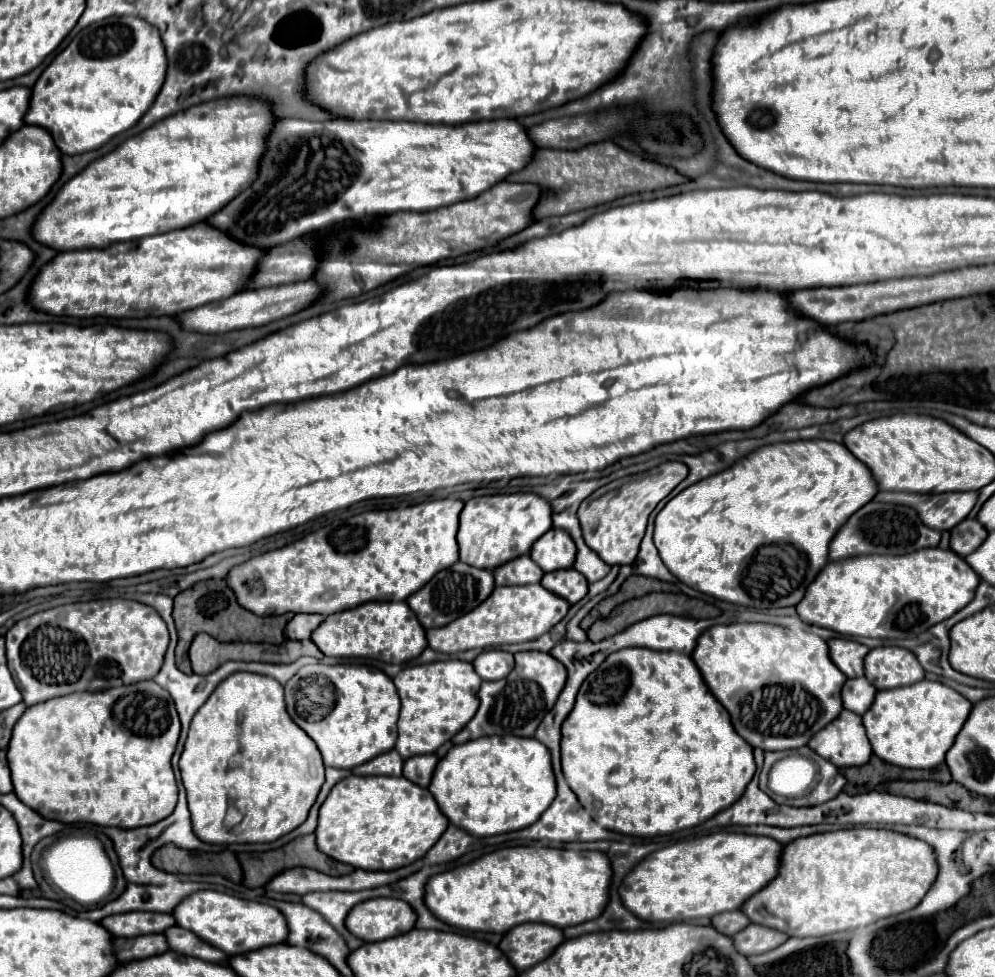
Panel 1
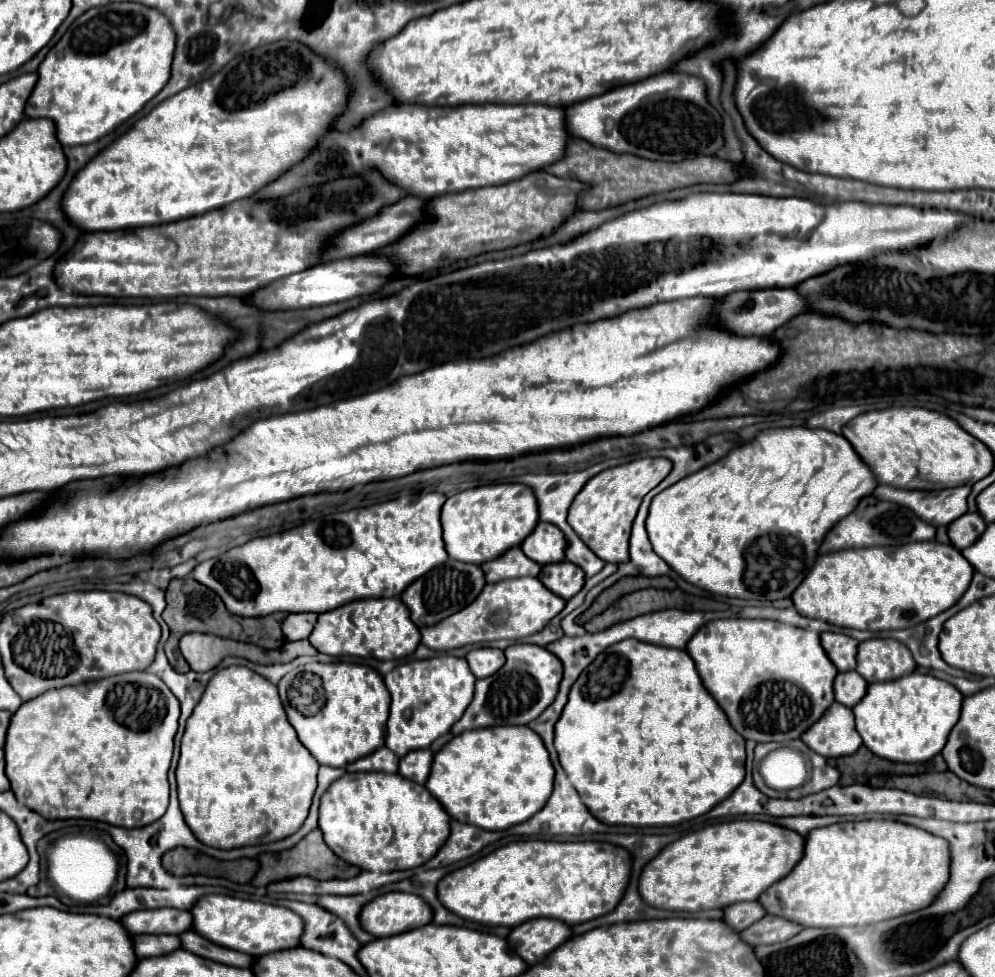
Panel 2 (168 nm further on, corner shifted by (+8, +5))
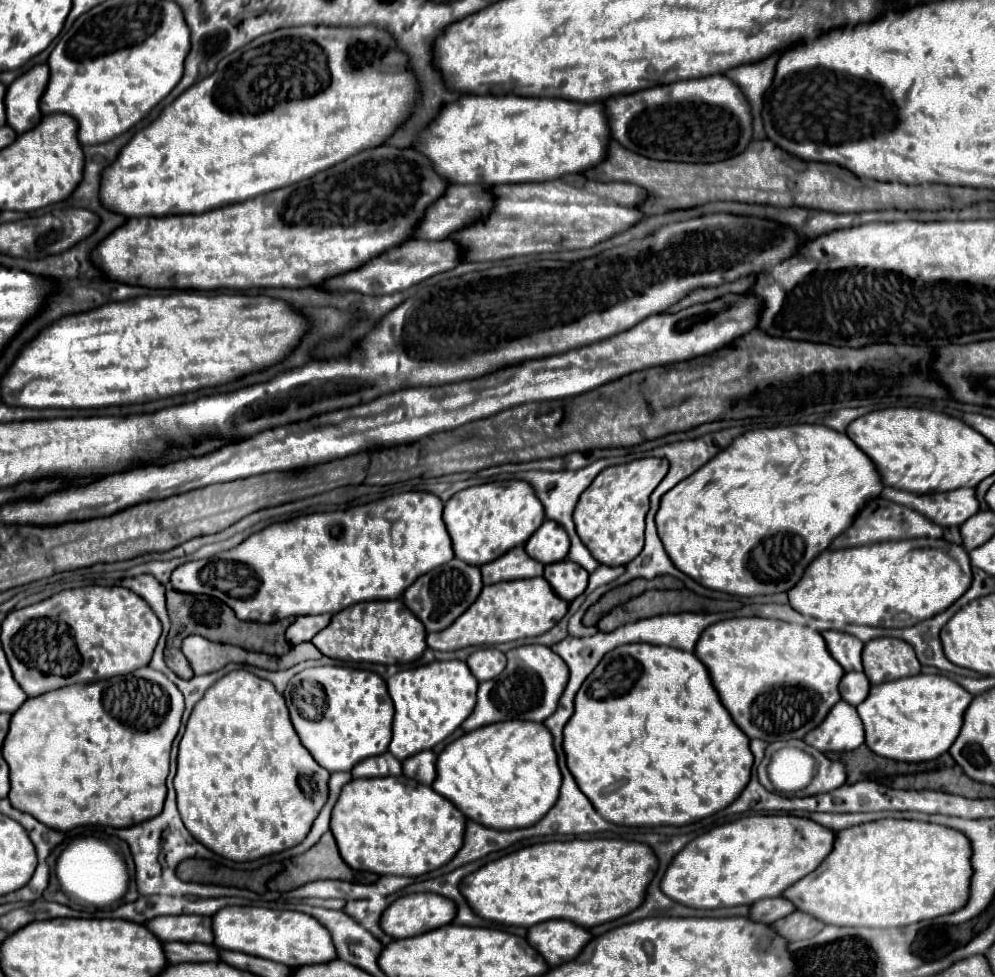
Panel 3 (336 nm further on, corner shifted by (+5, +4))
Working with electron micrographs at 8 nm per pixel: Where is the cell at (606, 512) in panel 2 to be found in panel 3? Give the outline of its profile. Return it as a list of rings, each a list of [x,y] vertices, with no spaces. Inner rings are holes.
[[[641,458],[621,466],[605,468],[591,486],[579,496],[573,522],[579,538],[591,556],[605,566],[625,566],[643,550],[645,516],[649,512],[649,496],[665,478],[669,464],[665,458]]]

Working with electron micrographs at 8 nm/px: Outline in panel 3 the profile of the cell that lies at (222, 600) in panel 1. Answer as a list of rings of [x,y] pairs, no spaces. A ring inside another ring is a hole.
[[[167,590],[167,610],[171,618],[171,630],[167,634],[167,648],[165,648],[165,662],[167,666],[183,680],[193,678],[193,670],[187,670],[187,658],[181,652],[181,642],[183,638],[197,634],[203,636],[211,642],[223,642],[223,644],[235,644],[245,650],[255,650],[255,652],[265,652],[271,656],[281,656],[291,650],[291,644],[285,640],[285,630],[293,622],[291,618],[273,622],[273,624],[259,624],[259,622],[243,622],[235,618],[235,612],[223,604],[221,600],[209,598],[209,596],[193,596],[193,594],[181,594],[175,590]]]

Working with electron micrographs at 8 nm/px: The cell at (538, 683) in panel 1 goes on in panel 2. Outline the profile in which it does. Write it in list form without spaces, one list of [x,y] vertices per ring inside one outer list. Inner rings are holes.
[[[510,645],[506,649],[506,665],[494,673],[494,677],[478,679],[474,699],[464,711],[462,719],[454,723],[452,735],[460,735],[468,729],[496,727],[496,725],[528,725],[534,721],[556,697],[562,681],[562,663],[540,645]]]

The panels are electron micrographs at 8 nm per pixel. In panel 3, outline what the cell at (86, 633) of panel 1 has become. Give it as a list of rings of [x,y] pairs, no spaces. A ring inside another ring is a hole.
[[[85,586],[63,590],[39,604],[9,612],[1,624],[3,650],[15,680],[27,696],[41,696],[69,684],[97,682],[143,668],[149,664],[159,636],[161,622],[155,618],[153,610],[149,610],[143,598],[137,598],[137,594],[123,586]]]

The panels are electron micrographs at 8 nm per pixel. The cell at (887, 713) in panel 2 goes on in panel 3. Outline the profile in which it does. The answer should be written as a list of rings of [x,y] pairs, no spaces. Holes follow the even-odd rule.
[[[917,674],[871,686],[869,696],[857,706],[865,726],[865,744],[879,756],[901,762],[927,762],[951,748],[959,736],[963,714],[973,696],[941,674]]]

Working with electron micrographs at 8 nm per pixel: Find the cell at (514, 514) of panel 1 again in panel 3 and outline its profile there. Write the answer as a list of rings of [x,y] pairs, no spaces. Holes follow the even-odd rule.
[[[505,480],[471,486],[453,494],[445,502],[443,520],[451,534],[455,556],[471,566],[481,566],[485,562],[493,562],[493,558],[499,558],[505,554],[505,550],[525,544],[543,524],[545,514],[541,502],[527,482]]]

